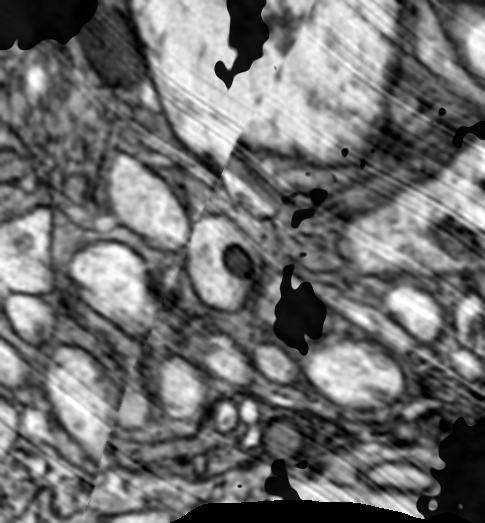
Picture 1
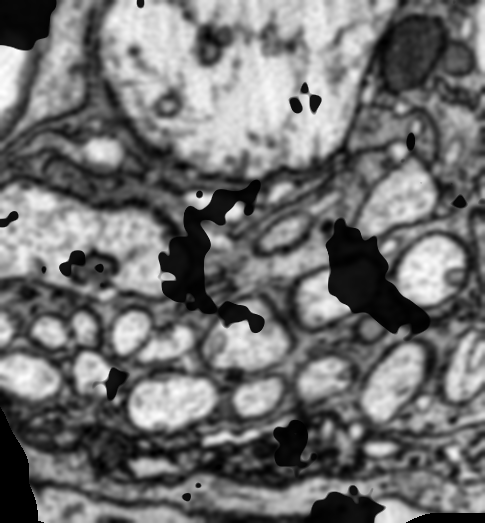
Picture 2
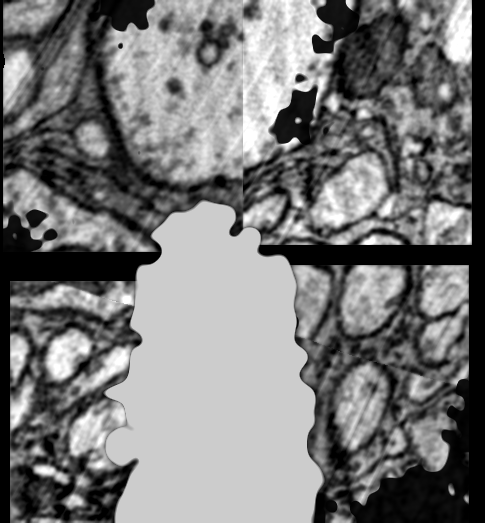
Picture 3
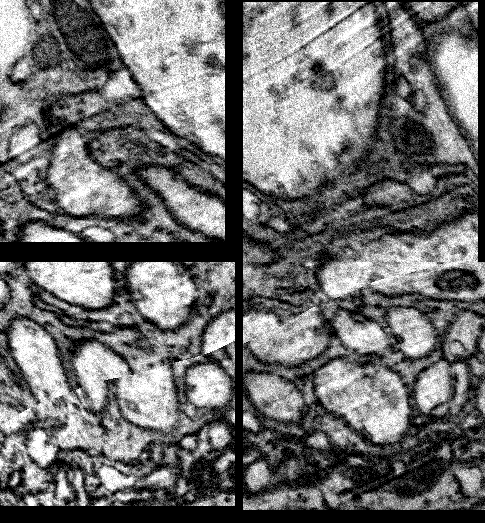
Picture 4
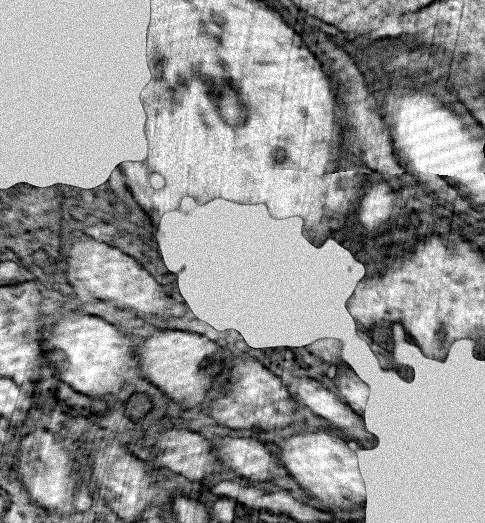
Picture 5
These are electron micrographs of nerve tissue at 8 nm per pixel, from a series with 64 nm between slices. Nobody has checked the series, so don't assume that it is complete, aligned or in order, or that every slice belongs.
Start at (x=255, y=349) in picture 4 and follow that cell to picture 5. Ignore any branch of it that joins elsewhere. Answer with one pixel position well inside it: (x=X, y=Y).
(x=252, y=397)

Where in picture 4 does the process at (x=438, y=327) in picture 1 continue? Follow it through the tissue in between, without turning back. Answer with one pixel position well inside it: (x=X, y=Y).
(x=417, y=338)

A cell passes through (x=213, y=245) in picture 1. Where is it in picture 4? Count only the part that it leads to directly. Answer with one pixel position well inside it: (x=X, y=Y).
(x=166, y=296)

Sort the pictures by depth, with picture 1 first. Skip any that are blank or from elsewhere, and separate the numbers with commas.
1, 3, 5, 2, 4

